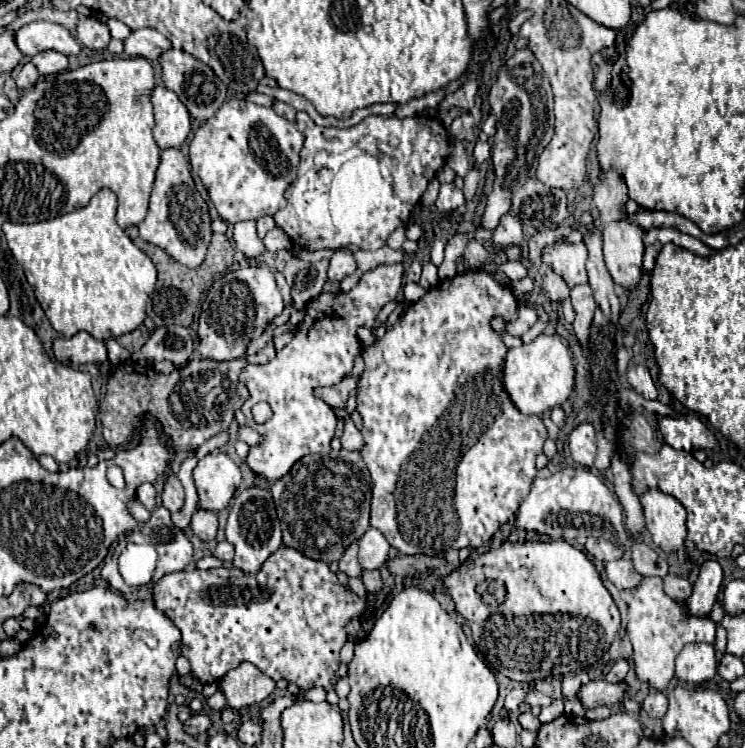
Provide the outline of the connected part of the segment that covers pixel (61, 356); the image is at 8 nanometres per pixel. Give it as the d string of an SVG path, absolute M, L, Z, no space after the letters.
M79 331L73 337L57 337L53 341L53 355L57 361L61 363L105 363L107 361L107 349L105 349L105 341L97 341L93 339L89 333Z

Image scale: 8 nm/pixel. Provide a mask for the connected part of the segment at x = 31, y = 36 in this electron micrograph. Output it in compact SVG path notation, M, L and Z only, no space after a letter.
M35 21L23 25L19 31L15 31L15 43L19 51L27 57L33 57L47 49L55 49L65 55L77 55L81 49L81 45L65 27L49 21Z

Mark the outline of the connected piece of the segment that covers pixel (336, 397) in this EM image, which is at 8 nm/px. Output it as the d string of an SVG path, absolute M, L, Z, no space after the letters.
M345 375L337 385L331 387L317 387L313 389L313 395L323 399L331 407L343 407L347 403L347 395L351 389L355 389L357 379L353 375Z

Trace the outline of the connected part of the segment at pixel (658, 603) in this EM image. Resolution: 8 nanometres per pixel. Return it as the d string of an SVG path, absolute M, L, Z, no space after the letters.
M645 577L635 589L627 591L629 605L629 639L633 643L635 673L641 681L649 683L657 691L665 691L673 679L673 661L687 643L715 643L717 625L709 617L691 617L683 603L671 599L663 591L661 577Z

